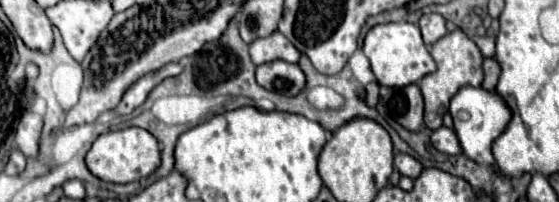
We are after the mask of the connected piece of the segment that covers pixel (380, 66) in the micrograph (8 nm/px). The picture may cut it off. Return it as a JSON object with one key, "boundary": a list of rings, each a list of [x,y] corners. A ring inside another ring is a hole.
{"boundary":[[[408,21],[372,27],[364,39],[362,51],[372,65],[376,81],[380,85],[386,85],[386,87],[406,87],[410,83],[418,83],[422,77],[436,71],[436,63],[430,57],[428,47],[422,41],[418,25],[408,23]]]}

